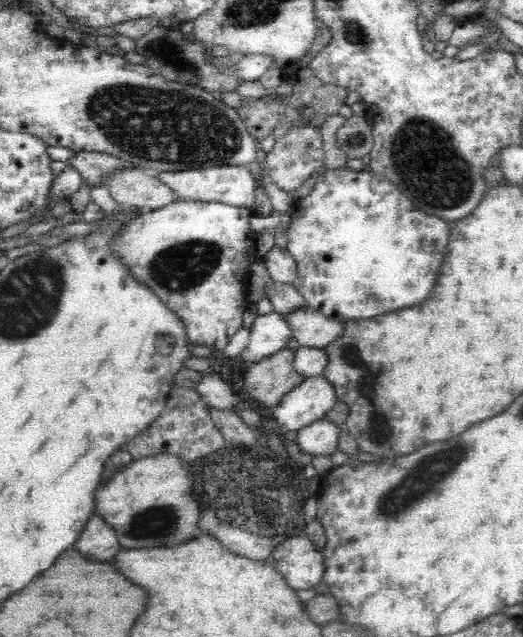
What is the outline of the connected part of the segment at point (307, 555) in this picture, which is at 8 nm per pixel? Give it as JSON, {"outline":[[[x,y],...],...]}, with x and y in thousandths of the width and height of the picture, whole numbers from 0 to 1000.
{"outline":[[[581,840],[554,843],[532,854],[524,873],[516,873],[507,884],[532,893],[562,926],[597,926],[620,914],[620,871]]]}

